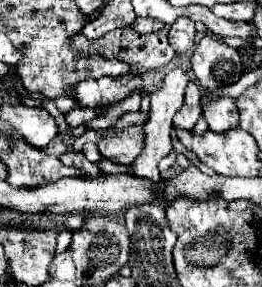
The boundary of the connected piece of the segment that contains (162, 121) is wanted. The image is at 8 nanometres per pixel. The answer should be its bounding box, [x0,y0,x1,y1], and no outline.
[133,67,189,187]

